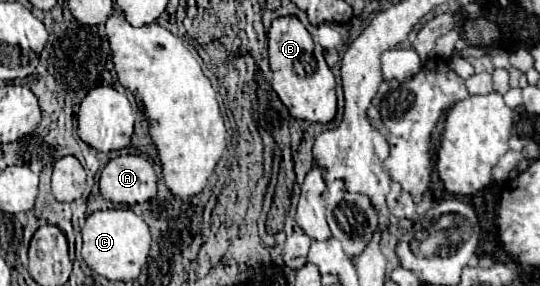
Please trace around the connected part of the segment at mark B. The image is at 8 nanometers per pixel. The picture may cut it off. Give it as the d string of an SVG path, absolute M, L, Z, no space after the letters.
M283 16L273 20L269 30L269 64L273 70L271 86L293 118L321 124L329 124L335 118L335 76L327 62L317 56L313 38L297 16Z

